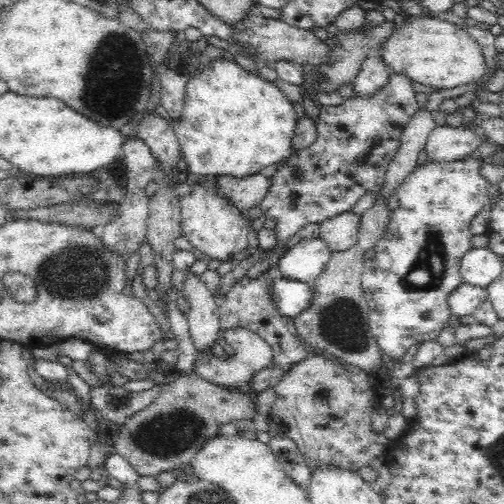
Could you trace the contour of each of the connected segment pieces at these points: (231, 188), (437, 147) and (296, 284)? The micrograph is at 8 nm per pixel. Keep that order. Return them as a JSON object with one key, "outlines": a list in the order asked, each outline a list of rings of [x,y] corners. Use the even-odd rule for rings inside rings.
{"outlines":[[[[263,171],[250,176],[236,178],[234,176],[217,177],[217,190],[222,196],[240,210],[260,206],[262,199],[268,194],[271,181],[270,173]]],[[[438,126],[429,134],[426,141],[426,158],[432,162],[464,158],[478,150],[483,140],[474,133],[471,126]]],[[[278,277],[272,286],[272,301],[284,317],[294,319],[298,314],[310,308],[314,300],[311,284]]]]}

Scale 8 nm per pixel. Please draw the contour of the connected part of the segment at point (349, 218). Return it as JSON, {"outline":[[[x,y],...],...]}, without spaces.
{"outline":[[[350,210],[334,218],[322,221],[319,224],[319,238],[329,246],[332,253],[346,252],[358,242],[360,223],[361,215]]]}

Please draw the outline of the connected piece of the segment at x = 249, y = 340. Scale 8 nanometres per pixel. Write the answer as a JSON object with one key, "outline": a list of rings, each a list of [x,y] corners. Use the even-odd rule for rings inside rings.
{"outline":[[[241,327],[232,329],[228,337],[230,345],[234,349],[233,354],[226,354],[225,357],[219,357],[214,355],[211,350],[203,352],[203,350],[196,349],[196,358],[192,364],[192,372],[201,376],[204,380],[227,386],[227,388],[246,388],[248,380],[252,378],[252,374],[260,372],[262,368],[270,366],[273,362],[272,347],[258,334]]]}

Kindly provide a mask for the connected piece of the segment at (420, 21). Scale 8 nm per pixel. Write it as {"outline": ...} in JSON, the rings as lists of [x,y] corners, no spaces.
{"outline":[[[414,17],[403,23],[399,20],[396,32],[382,45],[379,54],[388,72],[402,73],[413,82],[434,88],[449,89],[474,84],[486,73],[482,49],[466,26],[460,28],[438,17]]]}

